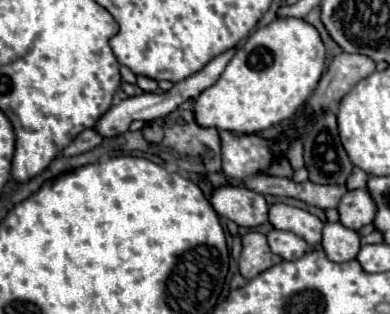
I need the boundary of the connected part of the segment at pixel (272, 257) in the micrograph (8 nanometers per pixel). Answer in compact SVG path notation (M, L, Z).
M249 231L243 235L243 251L239 257L239 273L245 279L253 279L265 269L281 263L283 259L275 253L271 253L267 239L259 231Z

